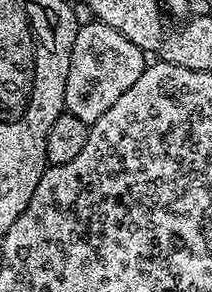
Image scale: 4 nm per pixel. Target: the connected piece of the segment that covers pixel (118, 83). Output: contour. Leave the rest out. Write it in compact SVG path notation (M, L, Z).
M90 20L75 31L73 48L69 56L69 76L65 80L66 113L77 116L77 120L88 124L105 116L137 80L141 80L143 71L149 62L145 60L145 52L137 44L133 44L117 28L109 28L109 24L98 20Z

